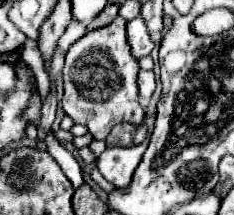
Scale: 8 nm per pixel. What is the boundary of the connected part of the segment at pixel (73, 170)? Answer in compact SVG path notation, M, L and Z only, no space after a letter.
M51 131L45 133L43 143L47 145L47 153L59 163L59 167L63 169L63 173L67 175L67 179L73 183L73 189L79 189L85 181L83 181L81 167L79 167L77 159L75 159L75 157L57 141L57 137L55 137Z

